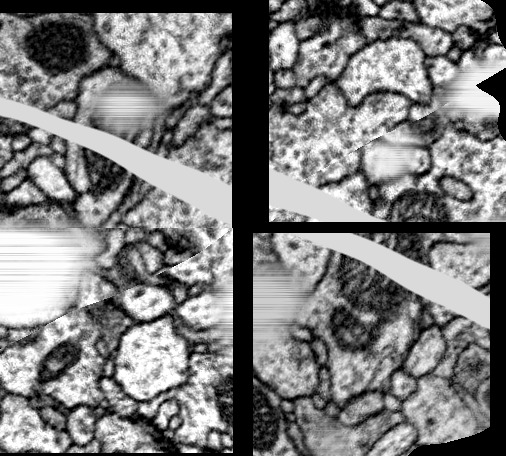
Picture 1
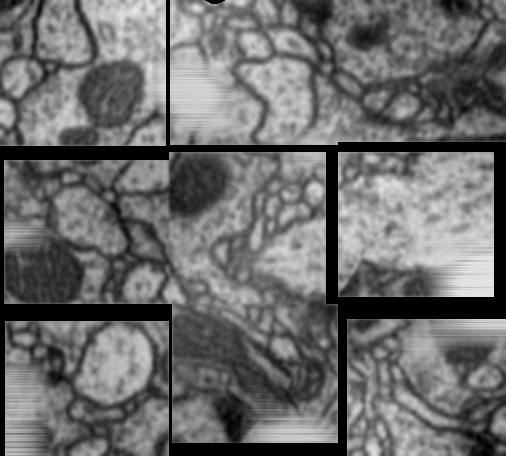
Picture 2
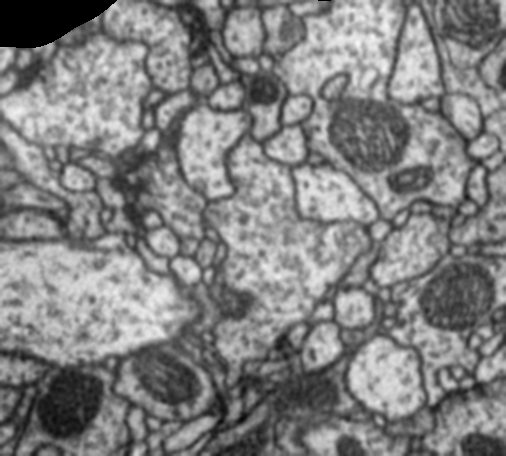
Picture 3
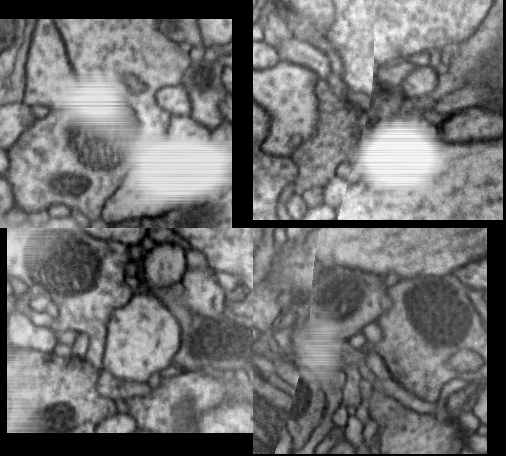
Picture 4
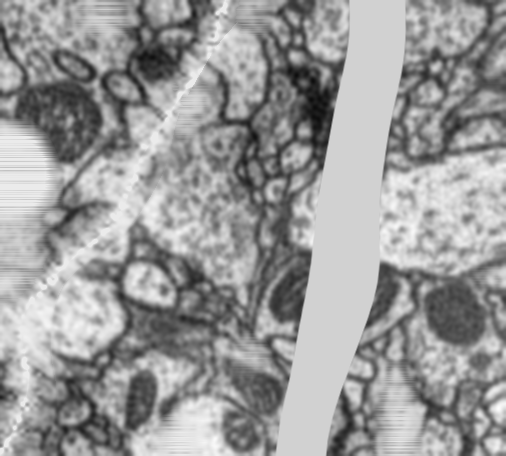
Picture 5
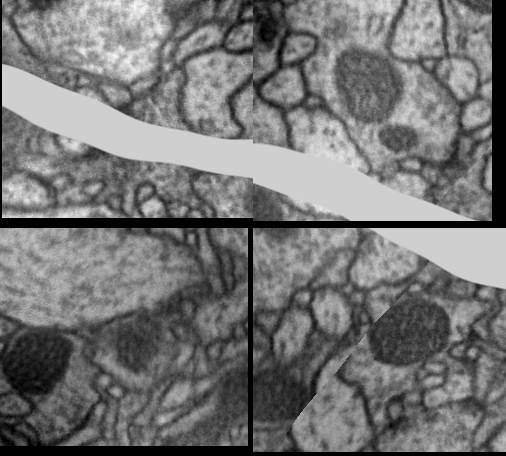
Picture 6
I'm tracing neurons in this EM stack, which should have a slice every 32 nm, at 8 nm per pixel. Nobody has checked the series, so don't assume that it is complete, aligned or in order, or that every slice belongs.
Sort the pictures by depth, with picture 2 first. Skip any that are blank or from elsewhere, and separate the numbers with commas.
2, 6, 4, 3, 5, 1

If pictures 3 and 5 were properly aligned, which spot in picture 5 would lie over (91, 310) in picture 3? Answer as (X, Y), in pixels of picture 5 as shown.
(428, 224)

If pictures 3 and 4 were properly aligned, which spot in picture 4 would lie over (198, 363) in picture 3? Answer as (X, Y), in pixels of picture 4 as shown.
(300, 321)

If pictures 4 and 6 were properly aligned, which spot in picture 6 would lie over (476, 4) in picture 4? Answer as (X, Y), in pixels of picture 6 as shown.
(30, 29)

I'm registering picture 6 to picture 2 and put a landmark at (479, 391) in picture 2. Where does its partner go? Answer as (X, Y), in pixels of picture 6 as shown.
(19, 418)

